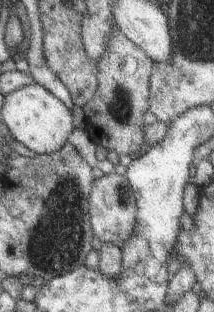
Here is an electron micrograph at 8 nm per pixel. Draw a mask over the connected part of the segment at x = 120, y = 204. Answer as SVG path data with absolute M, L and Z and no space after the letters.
M120 173L99 174L88 195L88 212L93 236L122 248L124 240L130 236L136 224L136 198L130 190L130 182Z

